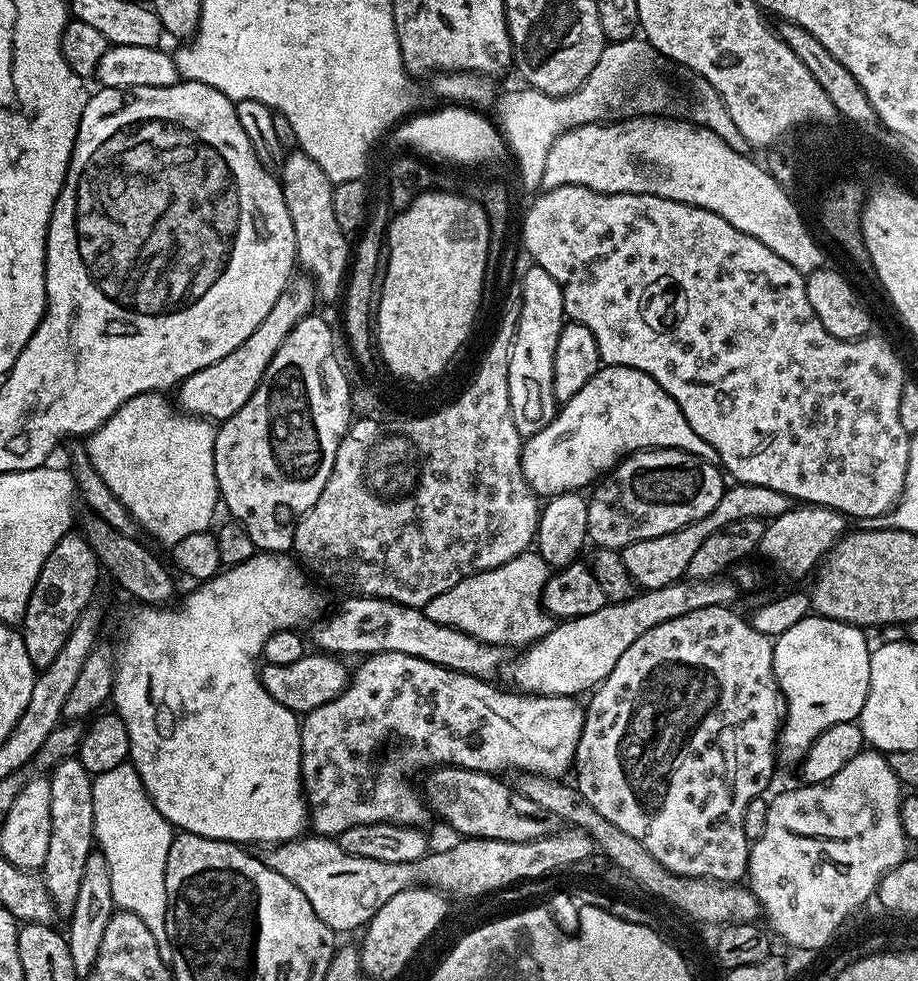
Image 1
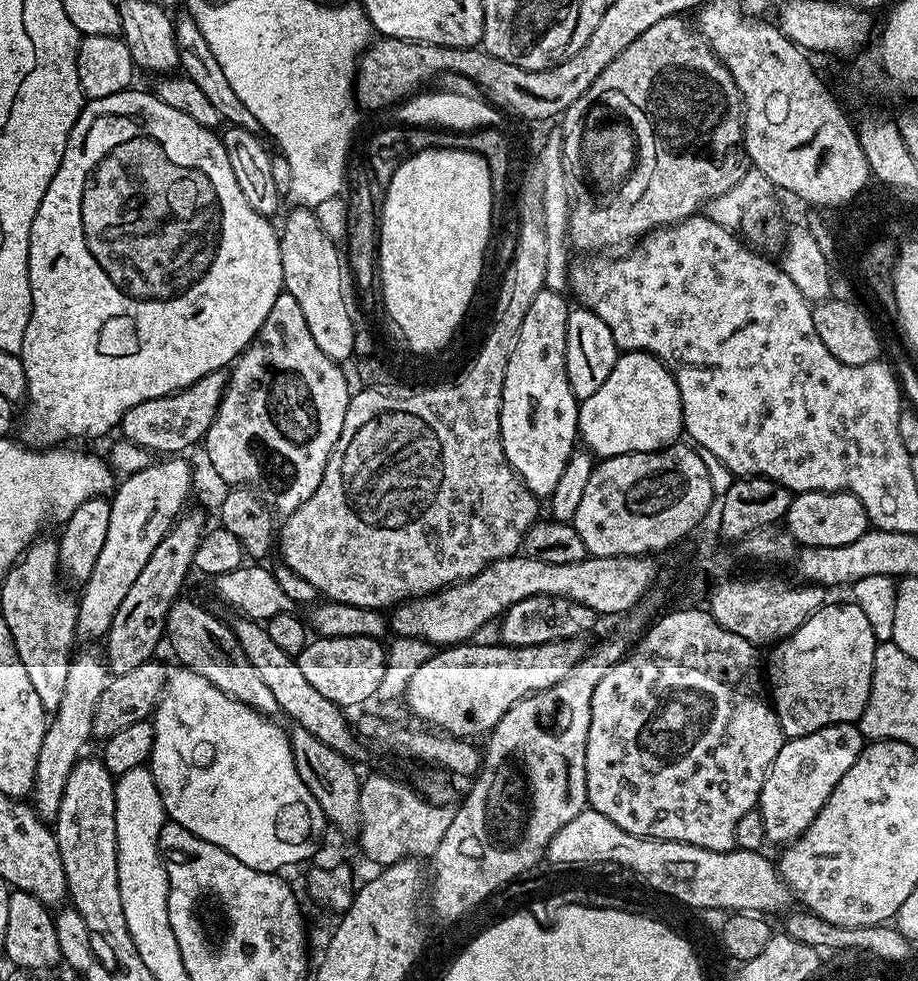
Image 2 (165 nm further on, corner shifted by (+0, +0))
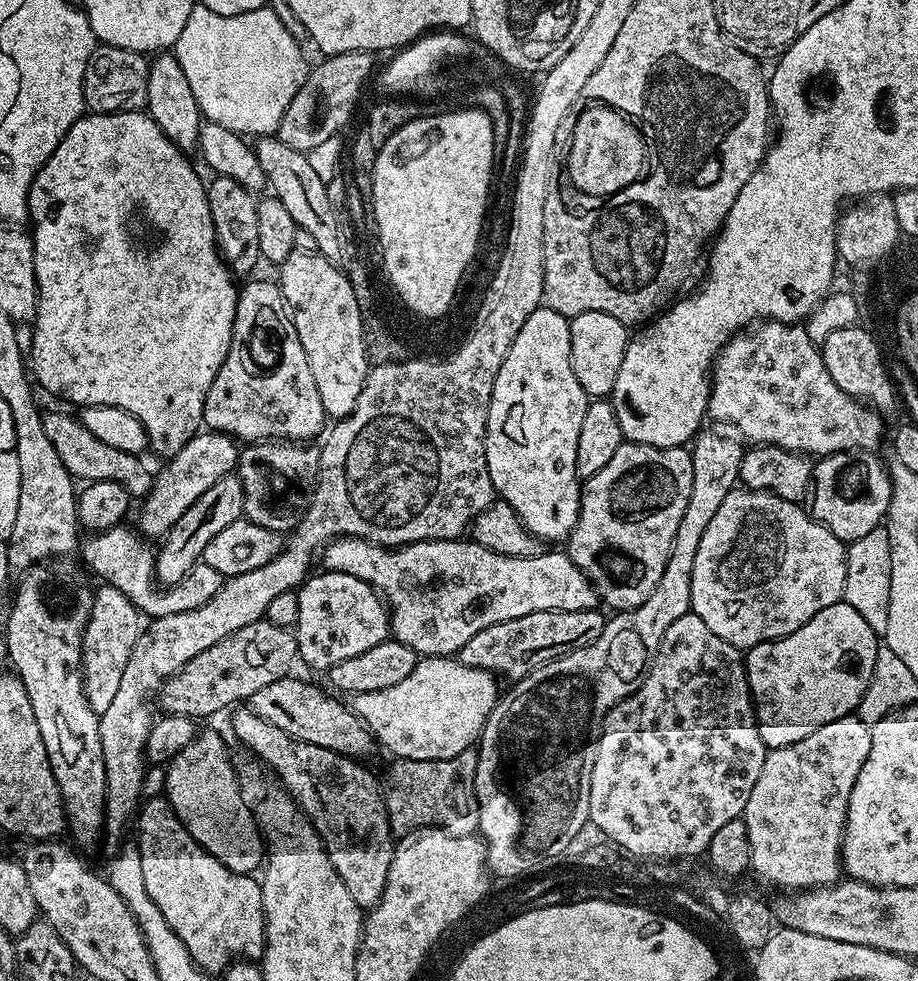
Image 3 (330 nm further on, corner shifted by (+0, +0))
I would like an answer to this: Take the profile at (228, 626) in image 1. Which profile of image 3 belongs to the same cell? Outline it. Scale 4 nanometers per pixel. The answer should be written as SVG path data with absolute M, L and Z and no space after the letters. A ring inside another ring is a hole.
M201 731L191 744L187 744L173 760L168 761L164 774L166 799L172 803L178 818L188 827L189 834L209 854L220 860L221 864L226 865L232 872L255 873L266 856L265 841L251 808L244 803L242 784L238 776L236 780L236 772L232 769L232 760L228 757L228 748L224 745L223 738L216 732L203 732Z

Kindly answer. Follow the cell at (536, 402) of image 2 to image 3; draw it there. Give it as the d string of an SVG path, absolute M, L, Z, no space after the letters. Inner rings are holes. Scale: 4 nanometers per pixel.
M541 306L526 318L502 370L494 378L494 390L490 398L488 425L484 435L486 466L490 470L492 491L499 499L516 511L518 518L545 542L563 541L572 533L580 513L581 481L576 475L576 451L578 429L582 418L586 418L588 393L582 390L578 378L574 378L574 366L570 354L569 317L558 314L558 310Z

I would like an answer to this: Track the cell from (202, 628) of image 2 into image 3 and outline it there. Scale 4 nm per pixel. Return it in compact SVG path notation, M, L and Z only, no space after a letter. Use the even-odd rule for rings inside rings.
M246 706L231 709L232 732L261 760L276 771L275 779L279 781L285 792L296 801L296 807L306 817L307 823L324 842L324 853L330 858L338 878L346 882L346 890L350 890L350 898L358 902L362 910L371 910L382 896L386 888L386 874L390 874L390 862L394 847L394 833L388 825L388 811L384 805L384 793L381 781L368 768L363 768L359 759L350 756L339 756L334 750L326 750L322 746L314 746L310 742L302 742L298 738L290 738L286 730L278 730L278 726L270 726L266 718L258 718Z

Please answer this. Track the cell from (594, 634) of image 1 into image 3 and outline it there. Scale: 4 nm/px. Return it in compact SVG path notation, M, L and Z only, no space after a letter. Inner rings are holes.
M426 656L417 659L414 670L402 682L386 690L357 692L351 697L352 713L372 732L372 738L381 749L393 752L402 760L452 759L471 749L479 741L488 715L494 710L498 699L497 677L491 672L461 664L459 659L447 656Z

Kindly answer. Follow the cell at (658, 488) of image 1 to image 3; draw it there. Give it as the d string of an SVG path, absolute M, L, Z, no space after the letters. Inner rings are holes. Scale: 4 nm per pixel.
M631 442L618 446L610 462L606 462L598 474L583 481L580 513L572 533L566 538L566 551L574 566L588 575L599 599L603 603L605 600L612 610L628 612L642 606L642 602L654 594L654 586L658 586L658 578L662 578L662 570L666 570L670 558L674 534L678 534L678 522L682 522L686 502L690 502L691 481L692 454L687 447L655 448Z

